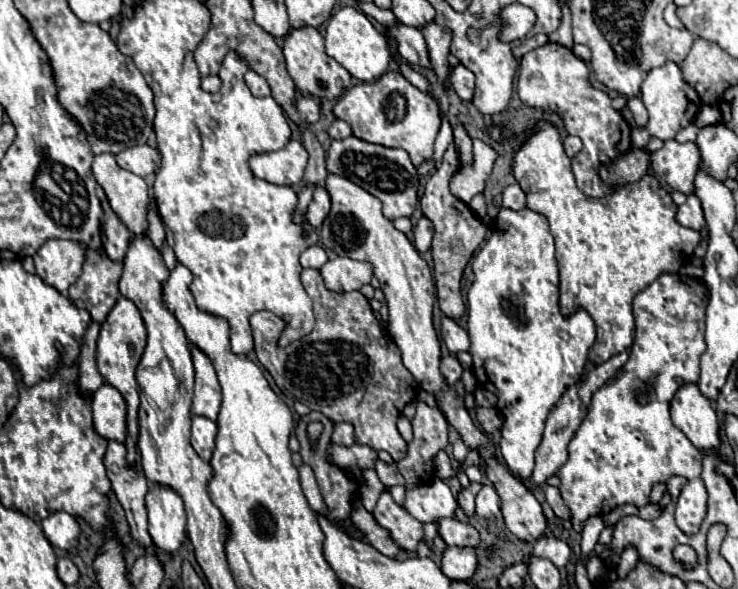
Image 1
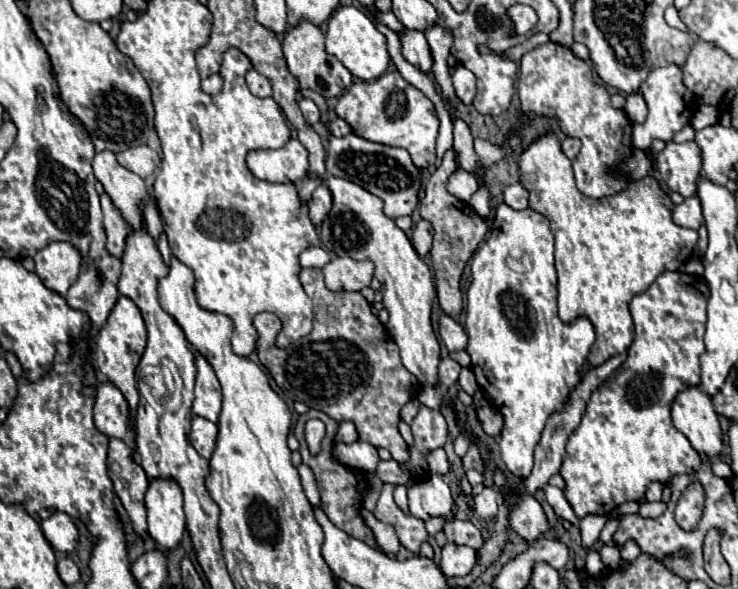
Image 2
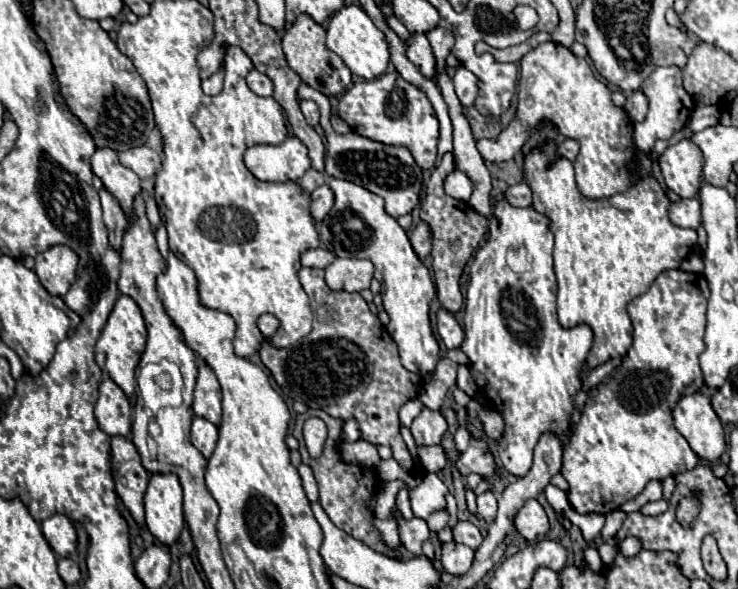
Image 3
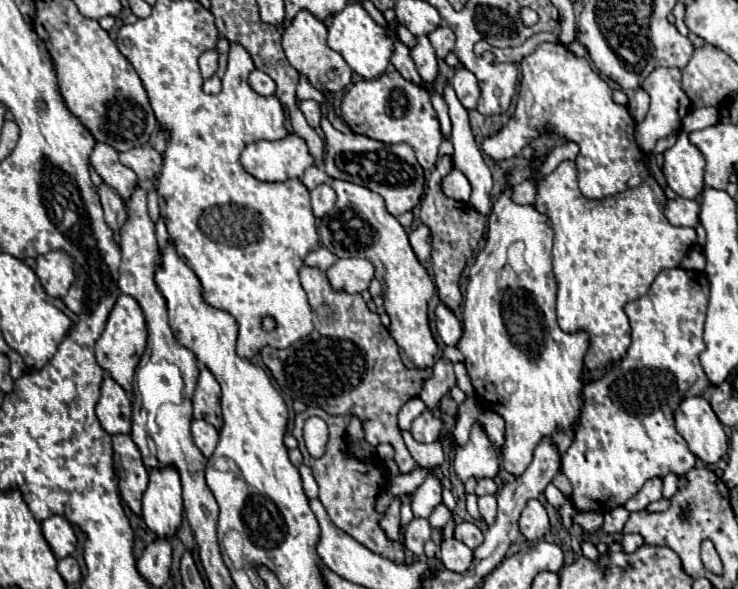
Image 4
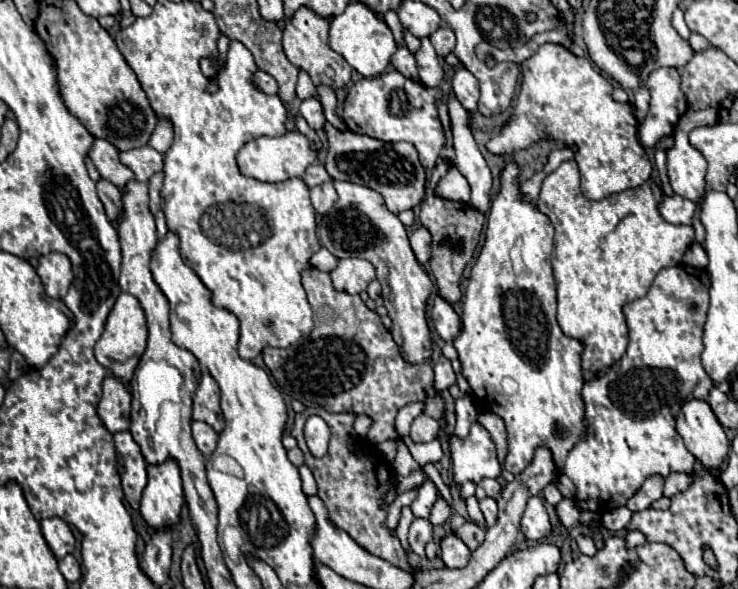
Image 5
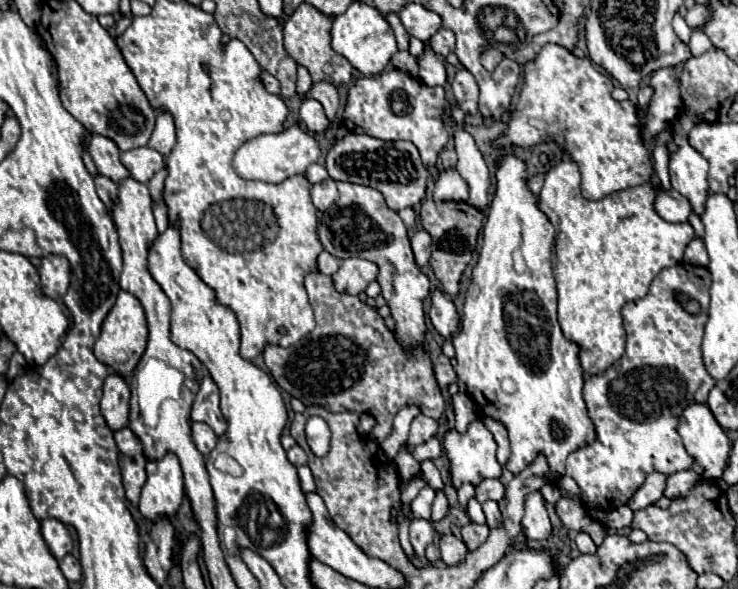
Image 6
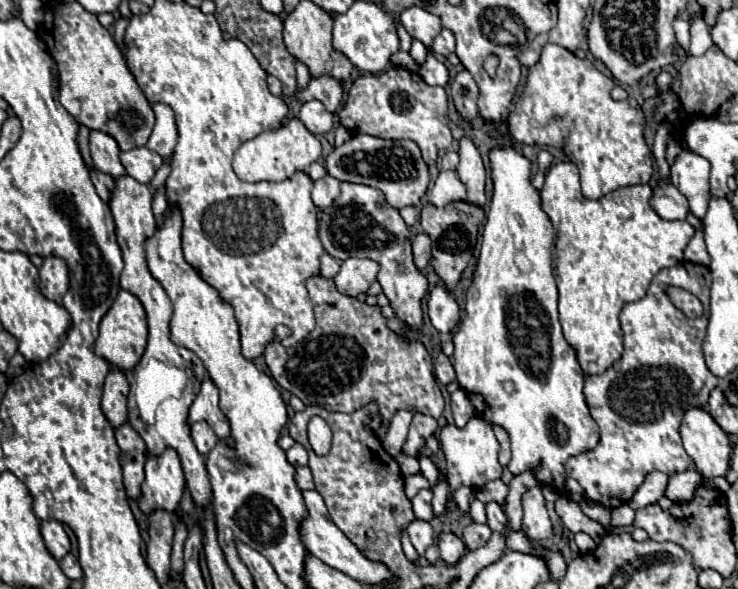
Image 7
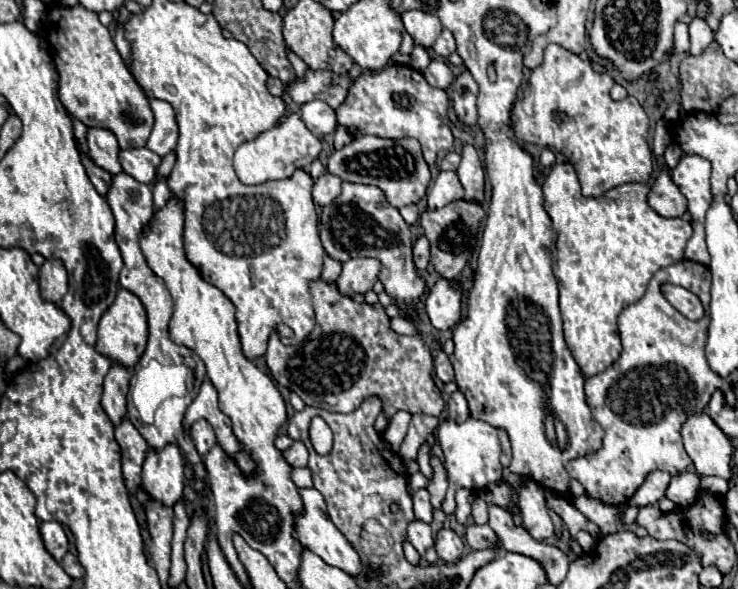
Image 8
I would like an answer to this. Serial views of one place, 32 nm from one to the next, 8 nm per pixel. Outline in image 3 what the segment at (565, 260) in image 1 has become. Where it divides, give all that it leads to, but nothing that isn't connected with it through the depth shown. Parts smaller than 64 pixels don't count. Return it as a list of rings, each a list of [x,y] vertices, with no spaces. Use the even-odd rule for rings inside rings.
[[[544,142],[524,156],[524,182],[532,190],[532,208],[550,218],[550,230],[554,232],[553,260],[558,278],[560,324],[564,328],[572,328],[580,322],[590,324],[594,332],[594,344],[586,358],[590,368],[596,368],[610,358],[624,356],[632,344],[632,320],[626,310],[628,302],[644,294],[660,272],[680,268],[680,264],[696,248],[696,230],[680,228],[670,222],[670,200],[654,176],[638,180],[634,186],[614,194],[612,198],[592,200],[582,196],[576,188],[572,162],[558,154],[558,146],[554,142]]]

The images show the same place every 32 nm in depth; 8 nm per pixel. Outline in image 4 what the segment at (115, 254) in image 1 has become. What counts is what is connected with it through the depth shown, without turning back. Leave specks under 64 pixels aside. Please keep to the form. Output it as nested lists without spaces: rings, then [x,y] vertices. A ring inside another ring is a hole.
[[[100,184],[98,196],[100,196],[102,208],[104,208],[104,220],[112,228],[114,242],[118,244],[120,242],[120,228],[126,224],[126,218],[128,218],[126,206],[122,204],[120,196],[116,196],[116,192],[112,192],[112,188],[108,188],[106,184]]]

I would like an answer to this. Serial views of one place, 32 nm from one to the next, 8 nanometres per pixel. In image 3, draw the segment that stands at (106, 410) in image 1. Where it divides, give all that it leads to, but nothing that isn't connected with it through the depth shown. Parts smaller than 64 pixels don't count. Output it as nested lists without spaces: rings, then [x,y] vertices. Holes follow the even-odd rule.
[[[104,378],[98,388],[100,396],[94,406],[98,428],[108,436],[130,438],[132,434],[132,408],[124,392],[110,380]]]

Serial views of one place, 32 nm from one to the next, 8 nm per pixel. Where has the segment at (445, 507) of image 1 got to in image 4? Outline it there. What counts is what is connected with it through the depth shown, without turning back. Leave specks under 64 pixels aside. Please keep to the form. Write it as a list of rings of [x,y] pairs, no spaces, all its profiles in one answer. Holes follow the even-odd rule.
[[[428,474],[426,480],[412,492],[412,512],[418,518],[428,518],[436,506],[442,504],[442,482]]]

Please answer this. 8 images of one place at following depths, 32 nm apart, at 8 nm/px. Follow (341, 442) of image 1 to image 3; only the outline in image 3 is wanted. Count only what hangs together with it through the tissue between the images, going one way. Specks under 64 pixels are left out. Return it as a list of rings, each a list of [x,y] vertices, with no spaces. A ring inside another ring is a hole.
[[[346,420],[344,422],[342,432],[340,432],[340,440],[342,442],[356,442],[356,440],[360,440],[360,430],[358,430],[356,420]]]

